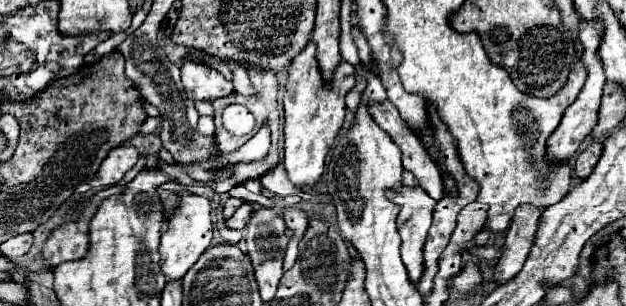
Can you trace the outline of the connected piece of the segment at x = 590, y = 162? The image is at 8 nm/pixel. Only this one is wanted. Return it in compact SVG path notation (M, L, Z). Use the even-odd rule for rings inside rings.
M593 142L593 144L589 144L587 150L583 150L583 152L577 156L577 162L575 162L575 174L577 174L581 180L585 180L585 178L593 172L595 164L599 162L599 158L601 158L601 142Z

